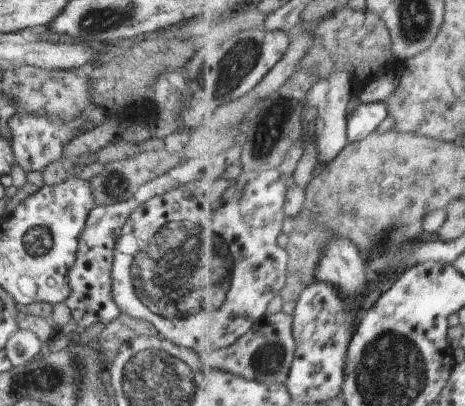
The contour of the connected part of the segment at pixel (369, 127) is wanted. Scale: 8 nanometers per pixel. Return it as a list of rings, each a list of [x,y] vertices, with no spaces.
[[[387,101],[379,103],[363,102],[349,116],[349,139],[355,143],[368,138],[378,130],[378,126],[390,115]]]

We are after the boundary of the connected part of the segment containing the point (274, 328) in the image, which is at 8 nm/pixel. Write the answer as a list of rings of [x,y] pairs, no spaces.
[[[282,311],[280,314],[268,316],[268,320],[262,320],[256,324],[256,328],[252,328],[248,336],[244,335],[242,340],[238,340],[232,348],[218,350],[214,354],[206,352],[200,356],[200,362],[206,364],[206,368],[212,368],[214,364],[214,368],[234,372],[248,380],[260,381],[269,385],[274,383],[286,385],[297,356],[294,321],[294,314],[284,314]]]

